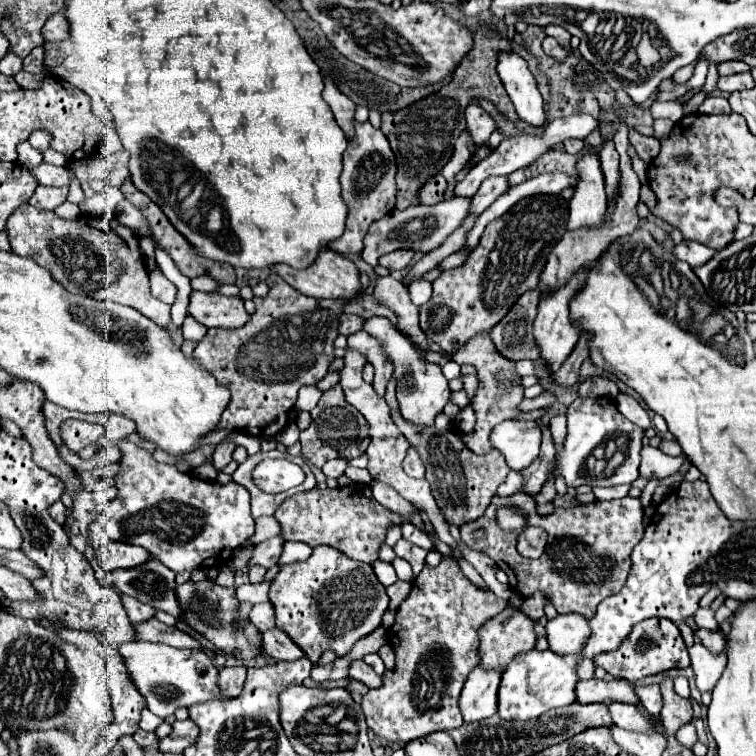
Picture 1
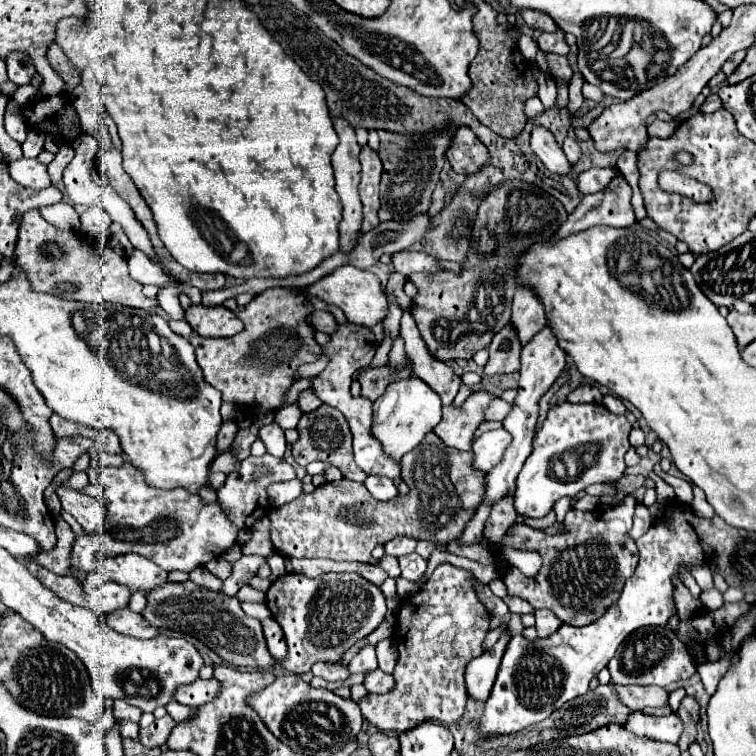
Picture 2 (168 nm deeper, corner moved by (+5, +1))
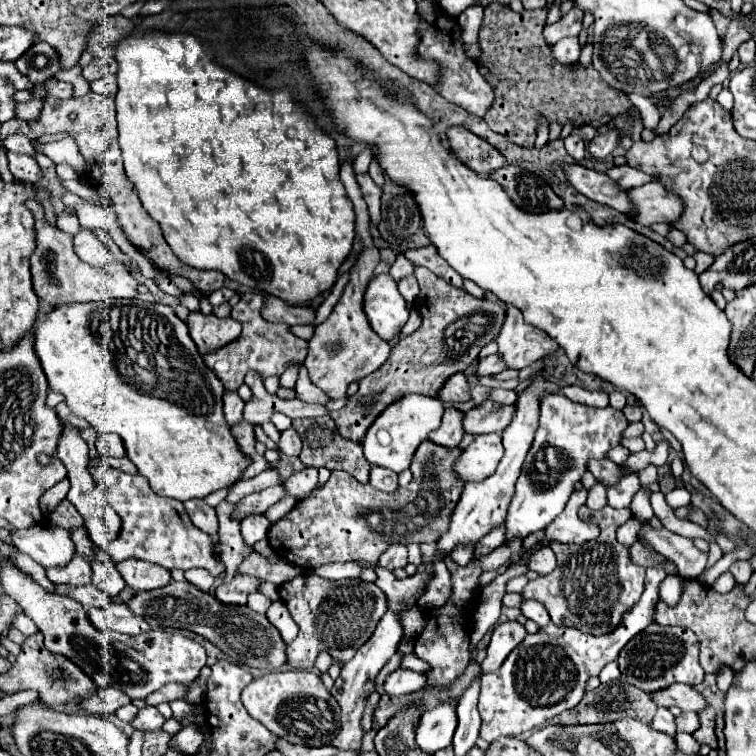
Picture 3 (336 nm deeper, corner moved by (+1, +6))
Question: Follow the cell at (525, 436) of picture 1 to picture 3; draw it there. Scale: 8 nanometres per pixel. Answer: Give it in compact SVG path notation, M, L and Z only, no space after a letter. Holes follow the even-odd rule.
M498 434L476 436L454 464L454 472L458 480L462 480L464 484L486 480L496 472L502 452L504 448Z

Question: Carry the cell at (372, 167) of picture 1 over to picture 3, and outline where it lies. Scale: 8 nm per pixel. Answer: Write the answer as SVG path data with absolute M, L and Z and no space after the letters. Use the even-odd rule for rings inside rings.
M360 174L356 176L356 182L362 190L362 198L364 202L368 204L368 212L370 212L370 218L378 224L380 220L380 196L382 196L382 188L378 188L372 178L368 174Z

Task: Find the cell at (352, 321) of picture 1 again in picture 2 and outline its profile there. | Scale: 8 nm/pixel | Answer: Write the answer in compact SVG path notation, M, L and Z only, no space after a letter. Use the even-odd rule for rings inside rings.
M314 311L310 315L310 323L314 325L316 331L324 331L324 333L334 333L334 329L338 329L338 323L330 311Z

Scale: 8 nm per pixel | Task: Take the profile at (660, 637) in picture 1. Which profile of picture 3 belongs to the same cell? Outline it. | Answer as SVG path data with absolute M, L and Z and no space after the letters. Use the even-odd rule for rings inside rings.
M656 622L626 644L618 656L618 666L622 676L646 694L660 692L662 688L668 688L676 682L696 686L704 680L704 670L698 662L698 638L694 632L678 626L660 626Z

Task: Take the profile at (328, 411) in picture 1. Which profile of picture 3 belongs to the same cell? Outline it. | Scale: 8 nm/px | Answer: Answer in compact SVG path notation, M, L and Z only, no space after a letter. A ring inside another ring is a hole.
M294 418L292 428L300 434L302 438L302 454L300 460L304 466L314 466L314 468L328 468L332 470L344 470L350 476L354 476L358 482L366 484L368 482L368 460L362 454L362 446L356 442L350 442L342 438L336 430L334 424L328 422L318 422L318 418Z

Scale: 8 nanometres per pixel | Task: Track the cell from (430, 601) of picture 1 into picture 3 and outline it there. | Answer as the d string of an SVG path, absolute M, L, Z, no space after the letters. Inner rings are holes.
M512 540L508 544L502 544L500 548L496 548L492 554L488 556L482 556L480 560L476 562L470 562L468 566L458 566L452 562L452 558L444 560L450 574L452 574L452 596L450 600L446 602L446 606L438 608L438 610L432 610L426 620L426 628L424 632L416 638L416 644L414 644L414 652L418 658L430 662L432 666L432 672L428 674L428 686L426 688L438 688L442 690L444 686L448 686L450 682L454 682L458 676L464 674L464 670L468 668L470 664L470 658L472 654L468 652L468 646L470 646L470 632L468 632L468 608L474 608L474 590L478 588L478 576L484 572L484 570L492 570L492 568L498 568L498 566L504 566L510 556L514 556L518 560L518 556L522 554L522 542L520 540Z

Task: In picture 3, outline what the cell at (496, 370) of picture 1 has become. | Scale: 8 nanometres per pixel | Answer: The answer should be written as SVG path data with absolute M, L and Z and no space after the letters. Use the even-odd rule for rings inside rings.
M450 408L450 410L444 412L440 428L430 432L428 440L434 442L434 444L440 444L440 446L446 446L446 448L454 448L454 446L460 444L462 436L464 436L464 430L462 430L462 412Z

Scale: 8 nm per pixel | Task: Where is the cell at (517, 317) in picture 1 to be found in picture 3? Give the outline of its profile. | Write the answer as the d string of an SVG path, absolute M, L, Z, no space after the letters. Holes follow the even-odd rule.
M494 354L494 356L486 356L484 360L480 360L478 370L476 370L476 376L478 376L478 378L480 378L480 376L492 376L492 374L502 372L504 368L506 368L506 364L502 362L502 358L500 358L498 354Z

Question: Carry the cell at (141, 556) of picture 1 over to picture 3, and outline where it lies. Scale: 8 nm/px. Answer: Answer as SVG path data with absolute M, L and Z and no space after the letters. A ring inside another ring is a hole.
M132 558L118 562L116 570L122 574L124 582L136 592L164 588L172 580L172 576L166 568L150 564L150 562L142 562L142 560L132 560Z

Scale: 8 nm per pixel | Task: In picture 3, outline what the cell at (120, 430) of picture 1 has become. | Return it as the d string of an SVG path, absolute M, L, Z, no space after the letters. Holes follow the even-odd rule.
M102 434L98 438L98 454L102 458L122 458L126 456L126 450L124 450L124 442L118 434Z

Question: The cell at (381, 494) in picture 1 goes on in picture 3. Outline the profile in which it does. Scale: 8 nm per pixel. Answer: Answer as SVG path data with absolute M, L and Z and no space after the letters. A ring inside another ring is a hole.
M372 466L370 484L382 492L394 492L398 488L398 474L380 466Z

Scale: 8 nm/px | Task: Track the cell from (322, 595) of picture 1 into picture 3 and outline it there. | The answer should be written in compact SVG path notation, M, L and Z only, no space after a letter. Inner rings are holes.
M316 574L296 576L280 588L280 596L300 628L296 640L292 640L286 650L288 664L296 670L310 670L320 652L328 652L334 660L346 664L372 636L378 620L388 610L382 590L374 582L360 582L356 578L332 582Z

